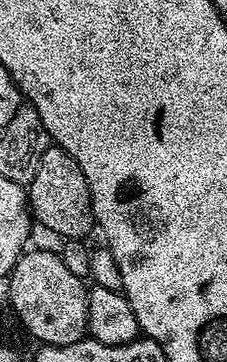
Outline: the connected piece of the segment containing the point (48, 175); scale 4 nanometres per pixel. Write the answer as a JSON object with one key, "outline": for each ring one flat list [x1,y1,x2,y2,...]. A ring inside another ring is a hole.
{"outline":[[57,145,48,146,45,156,41,156,41,164,37,164,37,172,31,185,26,187,26,195,30,217,61,232,63,238,83,238,93,225,91,193,85,180,85,172,81,172,77,160,73,160,69,152]]}

